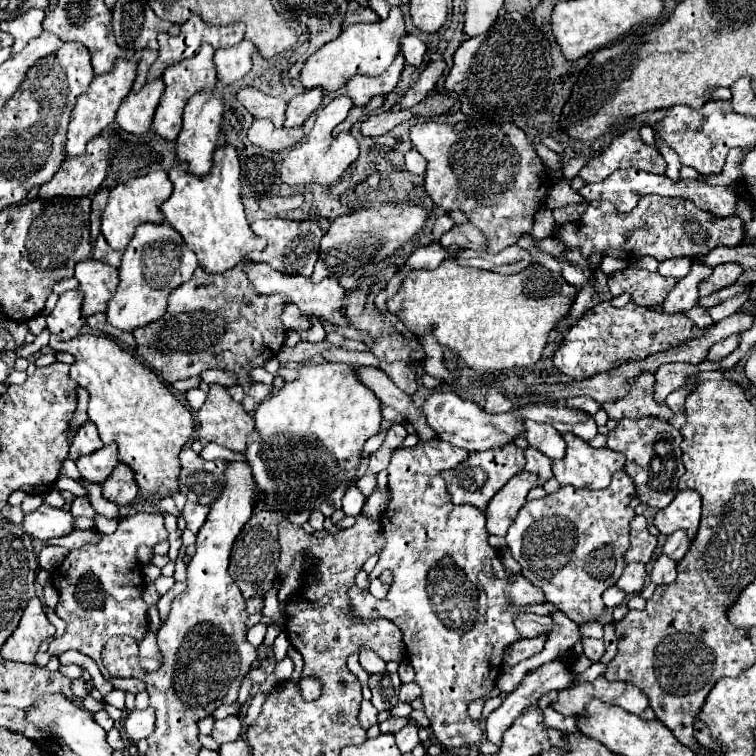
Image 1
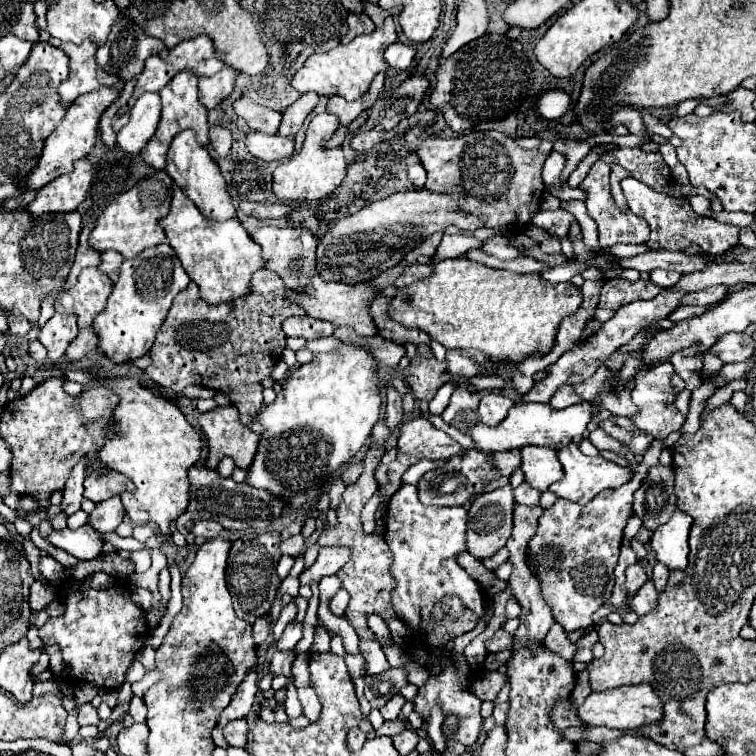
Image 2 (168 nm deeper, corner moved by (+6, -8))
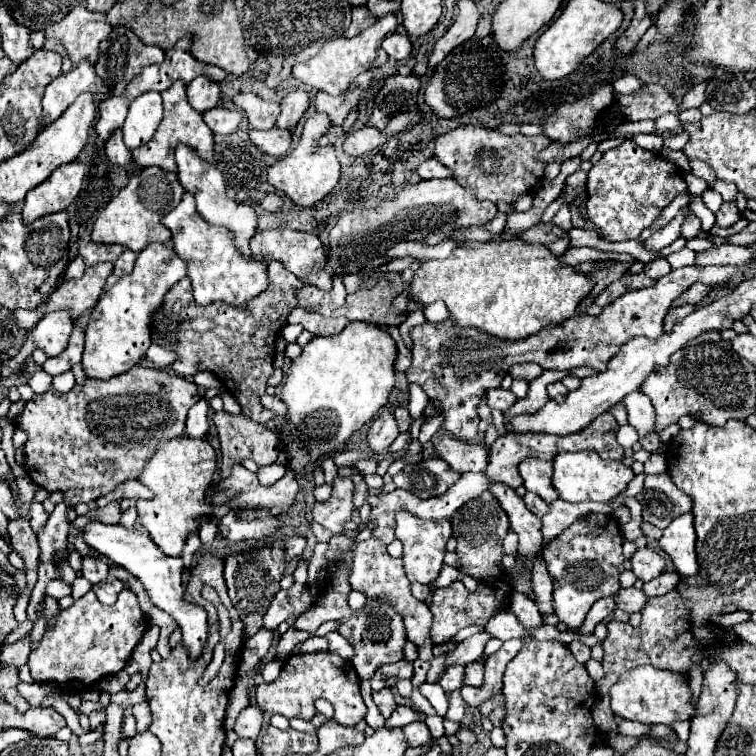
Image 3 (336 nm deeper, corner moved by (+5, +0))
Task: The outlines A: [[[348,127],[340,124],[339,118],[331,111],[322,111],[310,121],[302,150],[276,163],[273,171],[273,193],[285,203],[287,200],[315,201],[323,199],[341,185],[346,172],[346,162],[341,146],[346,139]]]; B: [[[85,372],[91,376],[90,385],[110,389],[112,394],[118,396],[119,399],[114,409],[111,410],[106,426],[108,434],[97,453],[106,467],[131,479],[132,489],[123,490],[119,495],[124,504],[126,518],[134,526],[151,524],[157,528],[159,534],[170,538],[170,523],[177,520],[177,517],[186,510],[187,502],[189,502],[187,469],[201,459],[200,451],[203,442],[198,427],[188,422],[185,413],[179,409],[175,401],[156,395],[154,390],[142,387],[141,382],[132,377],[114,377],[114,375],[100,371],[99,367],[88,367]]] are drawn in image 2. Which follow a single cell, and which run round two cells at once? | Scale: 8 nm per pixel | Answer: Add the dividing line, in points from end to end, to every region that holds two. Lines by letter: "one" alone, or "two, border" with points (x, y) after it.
A: two, border (341, 126), (324, 144), (328, 148), (340, 148)
B: one

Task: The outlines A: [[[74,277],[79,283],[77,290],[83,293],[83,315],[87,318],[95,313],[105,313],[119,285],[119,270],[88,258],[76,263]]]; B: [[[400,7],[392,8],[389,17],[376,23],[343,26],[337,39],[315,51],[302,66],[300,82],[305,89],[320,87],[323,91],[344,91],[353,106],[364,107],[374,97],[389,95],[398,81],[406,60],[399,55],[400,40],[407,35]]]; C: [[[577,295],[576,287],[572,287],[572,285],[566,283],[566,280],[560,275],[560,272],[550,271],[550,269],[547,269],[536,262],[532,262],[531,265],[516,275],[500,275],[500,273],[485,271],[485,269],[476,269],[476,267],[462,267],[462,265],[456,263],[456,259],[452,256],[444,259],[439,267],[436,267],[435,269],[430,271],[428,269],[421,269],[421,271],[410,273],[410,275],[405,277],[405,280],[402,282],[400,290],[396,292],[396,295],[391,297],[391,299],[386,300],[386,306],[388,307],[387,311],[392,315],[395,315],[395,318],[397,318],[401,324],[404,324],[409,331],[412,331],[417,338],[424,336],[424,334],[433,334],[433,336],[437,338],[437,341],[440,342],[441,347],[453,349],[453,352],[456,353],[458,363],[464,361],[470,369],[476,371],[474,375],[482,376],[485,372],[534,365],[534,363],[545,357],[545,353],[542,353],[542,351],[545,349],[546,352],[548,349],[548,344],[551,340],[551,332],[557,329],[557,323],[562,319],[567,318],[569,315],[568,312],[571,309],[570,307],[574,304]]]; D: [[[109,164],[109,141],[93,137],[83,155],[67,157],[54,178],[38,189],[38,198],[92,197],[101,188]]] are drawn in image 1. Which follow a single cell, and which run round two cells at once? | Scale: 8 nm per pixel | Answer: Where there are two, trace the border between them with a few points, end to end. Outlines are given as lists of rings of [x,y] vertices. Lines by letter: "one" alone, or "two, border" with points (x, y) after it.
A: one
B: two, border (398, 55), (377, 75), (356, 74), (352, 76), (345, 83), (343, 89)
C: one
D: one

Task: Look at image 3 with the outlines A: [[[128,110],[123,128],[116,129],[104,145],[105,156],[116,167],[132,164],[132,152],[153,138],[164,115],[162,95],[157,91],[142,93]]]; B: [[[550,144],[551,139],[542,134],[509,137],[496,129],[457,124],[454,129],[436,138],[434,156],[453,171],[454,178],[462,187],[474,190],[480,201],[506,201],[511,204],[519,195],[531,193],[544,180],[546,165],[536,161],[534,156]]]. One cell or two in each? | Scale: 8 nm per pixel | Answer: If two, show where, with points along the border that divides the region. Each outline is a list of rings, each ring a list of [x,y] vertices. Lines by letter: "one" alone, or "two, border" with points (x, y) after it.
A: two, border (122, 128), (121, 138), (132, 151)
B: one

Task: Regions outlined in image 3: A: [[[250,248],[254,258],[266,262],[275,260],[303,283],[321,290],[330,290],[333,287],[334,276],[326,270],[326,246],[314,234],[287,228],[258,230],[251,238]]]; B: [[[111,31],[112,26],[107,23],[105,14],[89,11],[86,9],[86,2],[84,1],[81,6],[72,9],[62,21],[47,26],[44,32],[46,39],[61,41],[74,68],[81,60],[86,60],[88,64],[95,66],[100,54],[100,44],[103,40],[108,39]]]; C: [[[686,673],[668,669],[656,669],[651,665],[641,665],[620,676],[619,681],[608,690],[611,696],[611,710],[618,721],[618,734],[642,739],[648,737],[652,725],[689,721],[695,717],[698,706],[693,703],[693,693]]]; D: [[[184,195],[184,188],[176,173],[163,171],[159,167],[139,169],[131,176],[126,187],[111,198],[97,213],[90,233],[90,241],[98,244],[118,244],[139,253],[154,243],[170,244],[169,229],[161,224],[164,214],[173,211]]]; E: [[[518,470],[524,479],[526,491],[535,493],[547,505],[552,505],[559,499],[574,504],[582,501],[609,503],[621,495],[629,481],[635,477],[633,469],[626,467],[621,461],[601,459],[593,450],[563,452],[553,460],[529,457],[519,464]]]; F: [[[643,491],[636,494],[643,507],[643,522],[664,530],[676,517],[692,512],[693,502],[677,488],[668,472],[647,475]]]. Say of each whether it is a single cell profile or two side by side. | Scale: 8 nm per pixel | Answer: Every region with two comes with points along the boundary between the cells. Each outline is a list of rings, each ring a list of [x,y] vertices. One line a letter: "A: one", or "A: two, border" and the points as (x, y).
A: one
B: one
C: two, border (619, 720), (636, 720), (652, 724)
D: one
E: two, border (552, 460), (551, 483), (560, 498)
F: one

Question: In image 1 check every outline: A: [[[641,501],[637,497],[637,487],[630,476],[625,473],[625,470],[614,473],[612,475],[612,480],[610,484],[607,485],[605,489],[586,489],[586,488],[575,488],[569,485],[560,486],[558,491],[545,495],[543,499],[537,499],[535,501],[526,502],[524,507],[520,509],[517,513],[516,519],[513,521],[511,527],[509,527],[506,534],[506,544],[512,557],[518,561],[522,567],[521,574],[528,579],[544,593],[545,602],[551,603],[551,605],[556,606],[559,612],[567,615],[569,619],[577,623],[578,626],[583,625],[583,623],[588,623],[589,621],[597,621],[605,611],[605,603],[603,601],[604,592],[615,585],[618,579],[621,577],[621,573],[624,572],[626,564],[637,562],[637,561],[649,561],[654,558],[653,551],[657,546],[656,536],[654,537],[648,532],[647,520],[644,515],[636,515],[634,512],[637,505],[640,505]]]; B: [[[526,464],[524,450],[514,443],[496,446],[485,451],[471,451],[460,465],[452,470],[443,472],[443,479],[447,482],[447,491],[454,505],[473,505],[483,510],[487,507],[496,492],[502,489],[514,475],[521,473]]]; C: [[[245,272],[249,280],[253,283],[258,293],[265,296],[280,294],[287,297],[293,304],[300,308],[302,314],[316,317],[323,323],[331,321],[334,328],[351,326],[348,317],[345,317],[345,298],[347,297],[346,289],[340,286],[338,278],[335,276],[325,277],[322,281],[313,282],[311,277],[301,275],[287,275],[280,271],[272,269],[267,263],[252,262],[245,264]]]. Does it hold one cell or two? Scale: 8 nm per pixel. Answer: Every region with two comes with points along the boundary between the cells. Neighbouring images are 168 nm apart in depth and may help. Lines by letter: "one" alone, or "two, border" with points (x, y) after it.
A: two, border (635, 514), (628, 525), (629, 544), (622, 555), (625, 564)
B: one
C: one

